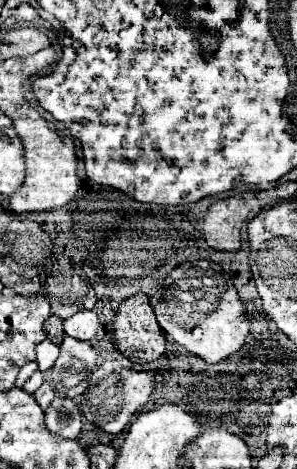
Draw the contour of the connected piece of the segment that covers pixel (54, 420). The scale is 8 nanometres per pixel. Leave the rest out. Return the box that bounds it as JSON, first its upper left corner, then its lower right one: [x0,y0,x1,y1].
[45,397,81,439]

